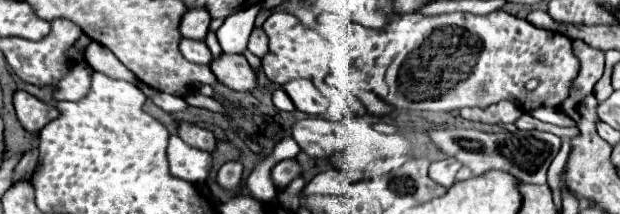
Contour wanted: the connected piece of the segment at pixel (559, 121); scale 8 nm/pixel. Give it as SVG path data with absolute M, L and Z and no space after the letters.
M536 108L536 110L528 112L528 114L534 116L534 118L538 118L538 120L556 124L556 126L572 126L572 122L568 122L568 118L564 118L560 114L560 110L556 110L556 108Z

